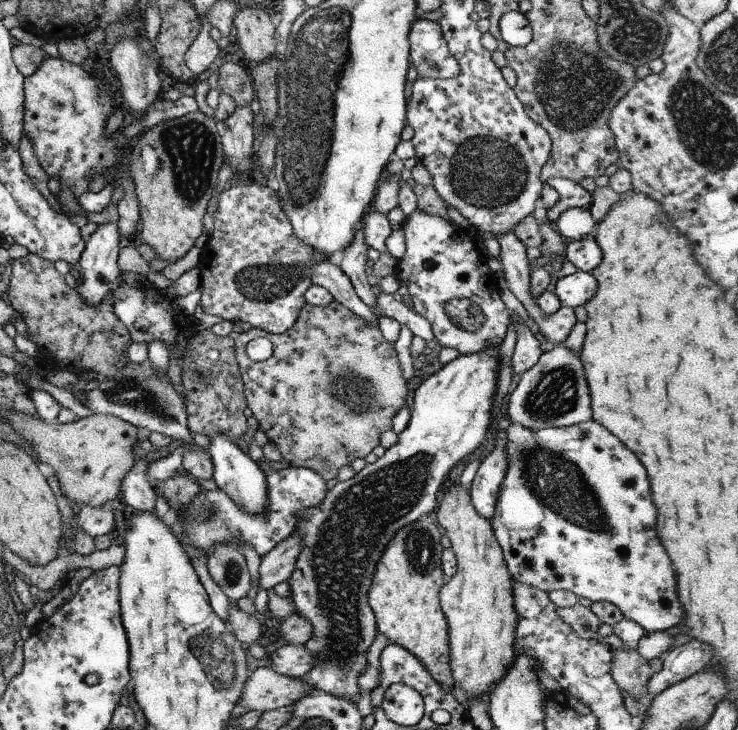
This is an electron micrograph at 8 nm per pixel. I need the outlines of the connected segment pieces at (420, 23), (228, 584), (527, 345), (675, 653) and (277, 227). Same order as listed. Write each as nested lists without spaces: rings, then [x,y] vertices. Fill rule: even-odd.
[[[418,18],[409,32],[409,59],[420,79],[453,79],[461,68],[450,52],[441,26],[434,21]]]
[[[214,543],[207,550],[207,569],[210,576],[232,603],[247,596],[250,573],[246,559],[232,543]]]
[[[510,311],[510,314],[511,321],[515,322],[517,330],[515,351],[511,358],[511,368],[513,369],[513,374],[521,375],[537,364],[543,352],[540,349],[538,340],[524,326],[524,321],[514,311]]]
[[[696,640],[669,650],[662,664],[662,670],[654,673],[648,681],[651,698],[704,670],[710,664],[712,656],[714,656],[712,648]]]
[[[272,183],[267,186],[227,184],[226,188],[219,194],[217,202],[217,209],[212,216],[214,226],[212,226],[209,238],[206,241],[205,248],[199,260],[200,264],[198,264],[201,270],[199,291],[202,292],[198,306],[200,306],[206,314],[216,314],[216,316],[222,316],[224,320],[231,321],[236,318],[236,320],[242,321],[245,327],[254,327],[277,335],[286,332],[294,322],[297,322],[302,307],[307,303],[304,295],[313,284],[313,266],[321,261],[326,262],[329,258],[327,258],[324,253],[320,251],[317,252],[317,250],[309,244],[302,242],[302,240],[295,235],[290,219],[283,211],[279,194]]]

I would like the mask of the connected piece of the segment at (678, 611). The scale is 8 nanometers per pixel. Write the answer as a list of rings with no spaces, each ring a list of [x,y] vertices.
[[[593,418],[569,427],[550,427],[541,431],[533,431],[511,422],[509,428],[503,433],[507,438],[508,470],[500,487],[491,525],[496,540],[503,550],[507,569],[515,582],[536,587],[548,594],[553,590],[564,589],[573,592],[577,597],[588,598],[594,603],[596,601],[611,602],[620,608],[626,619],[638,622],[645,630],[645,634],[666,631],[674,625],[681,624],[685,620],[685,610],[678,600],[678,595],[674,592],[676,590],[676,572],[666,554],[666,548],[662,546],[662,542],[656,534],[656,516],[658,514],[656,514],[656,506],[652,502],[652,492],[650,492],[646,470],[638,457],[615,434],[612,434]]]

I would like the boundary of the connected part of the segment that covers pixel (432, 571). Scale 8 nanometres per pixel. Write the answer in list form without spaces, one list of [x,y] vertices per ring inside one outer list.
[[[428,515],[421,516],[418,520],[404,525],[387,544],[387,548],[383,550],[372,577],[368,600],[370,608],[375,614],[377,629],[384,633],[392,643],[399,644],[416,655],[432,673],[434,680],[441,685],[453,686],[453,674],[449,660],[451,655],[449,626],[439,601],[439,592],[445,583],[443,570],[440,566],[440,557],[444,549],[440,543],[441,537],[436,522]]]

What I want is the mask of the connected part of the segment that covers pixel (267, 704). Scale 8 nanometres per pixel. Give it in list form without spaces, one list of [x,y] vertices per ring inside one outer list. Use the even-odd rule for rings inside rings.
[[[270,666],[259,667],[248,677],[238,703],[247,710],[265,713],[292,705],[317,691],[305,680],[276,672]]]

